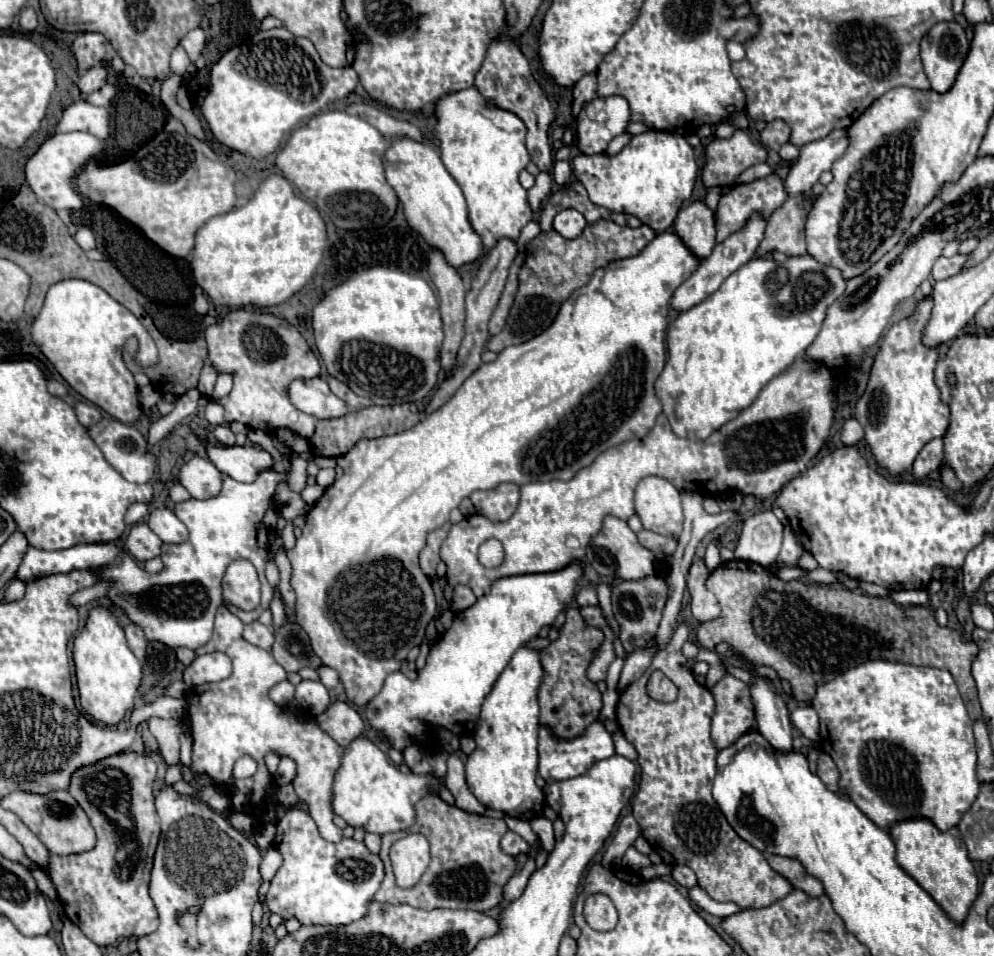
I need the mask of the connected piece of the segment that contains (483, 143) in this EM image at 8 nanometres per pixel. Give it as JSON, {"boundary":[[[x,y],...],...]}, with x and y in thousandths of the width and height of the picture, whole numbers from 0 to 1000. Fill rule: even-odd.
{"boundary":[[[479,90],[463,94],[463,96],[455,96],[443,103],[437,111],[437,119],[439,119],[439,142],[443,144],[443,151],[445,151],[443,165],[449,178],[455,182],[455,186],[461,190],[461,195],[467,201],[473,234],[485,247],[487,259],[495,259],[507,247],[519,251],[523,247],[523,241],[537,228],[537,220],[531,213],[531,201],[521,190],[523,178],[527,178],[529,172],[533,169],[533,161],[527,151],[527,144],[529,144],[527,128],[517,117],[511,117],[493,109],[481,96]]]}

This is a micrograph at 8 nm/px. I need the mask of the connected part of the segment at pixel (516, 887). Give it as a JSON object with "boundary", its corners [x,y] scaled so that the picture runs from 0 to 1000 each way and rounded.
{"boundary":[[[531,897],[529,904],[527,904],[527,908],[525,908],[521,914],[517,914],[517,916],[511,921],[511,925],[507,927],[507,941],[509,941],[509,944],[519,941],[519,939],[527,933],[527,927],[529,927],[529,923],[531,923],[531,918],[533,918],[533,914],[535,914],[537,910],[539,910],[537,897]]]}

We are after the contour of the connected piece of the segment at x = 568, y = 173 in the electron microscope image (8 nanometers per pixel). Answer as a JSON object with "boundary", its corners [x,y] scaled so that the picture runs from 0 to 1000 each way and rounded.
{"boundary":[[[559,169],[555,182],[557,182],[559,191],[565,196],[573,188],[573,185],[575,184],[575,175],[571,169]]]}

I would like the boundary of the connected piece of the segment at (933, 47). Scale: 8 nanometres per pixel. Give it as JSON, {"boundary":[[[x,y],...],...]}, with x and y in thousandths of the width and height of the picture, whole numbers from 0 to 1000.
{"boundary":[[[962,21],[944,23],[934,31],[926,44],[926,61],[938,94],[956,94],[972,56],[974,40]]]}

